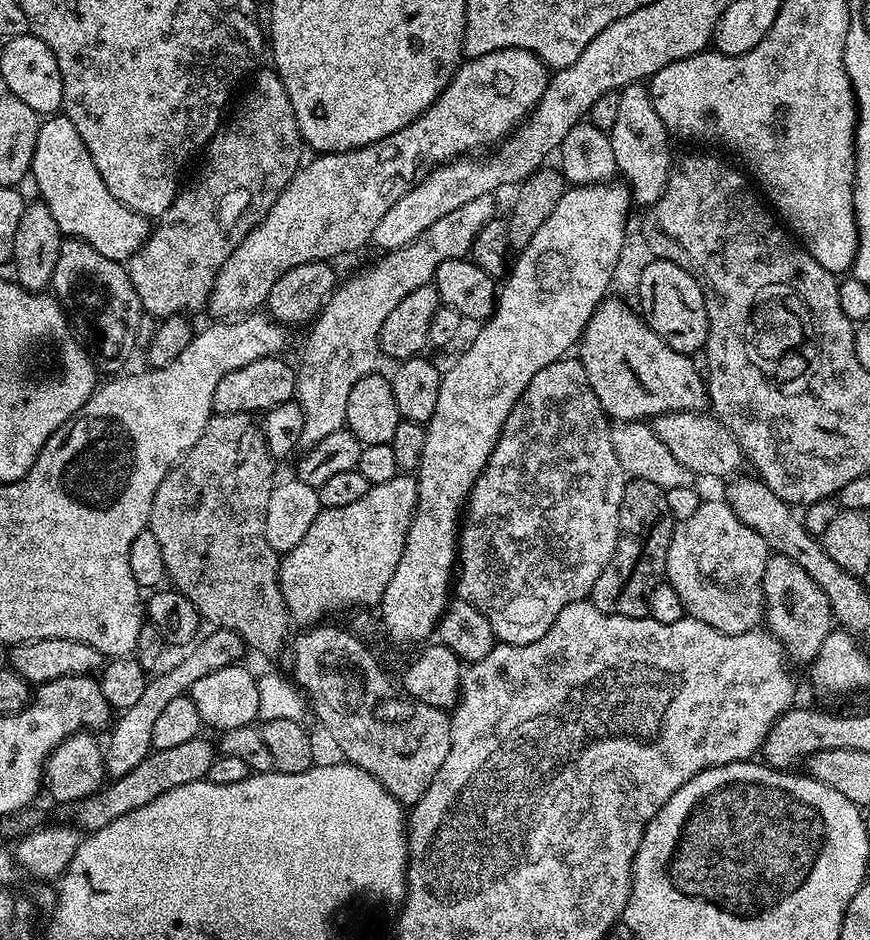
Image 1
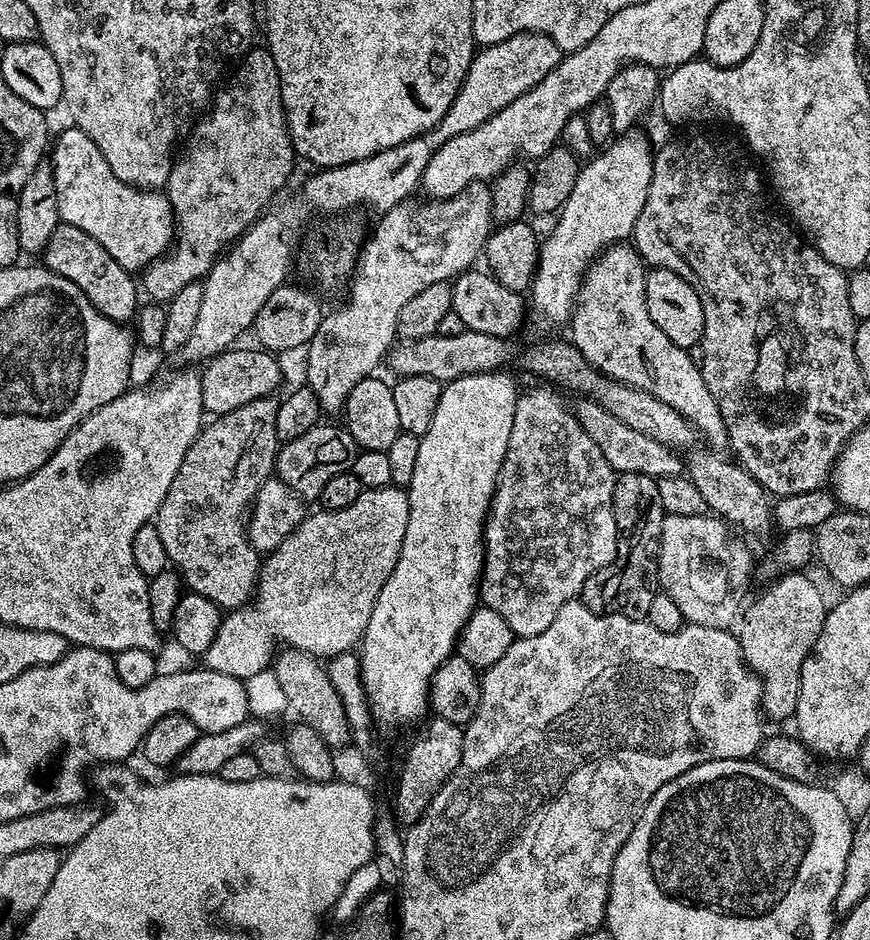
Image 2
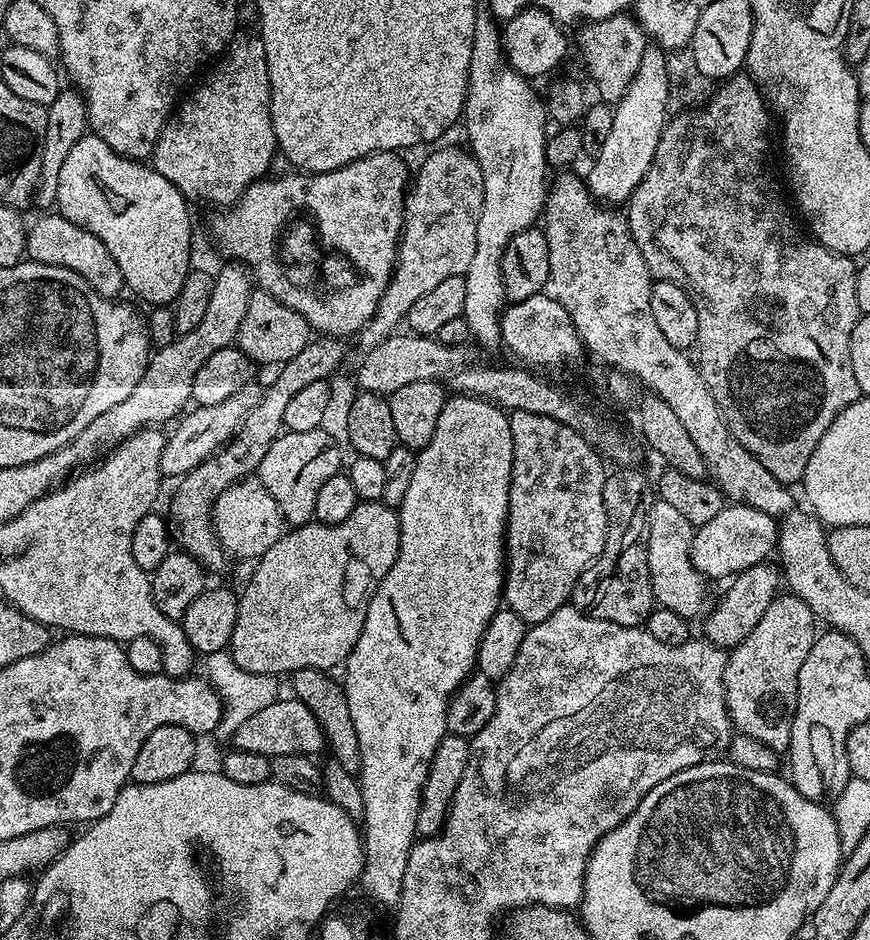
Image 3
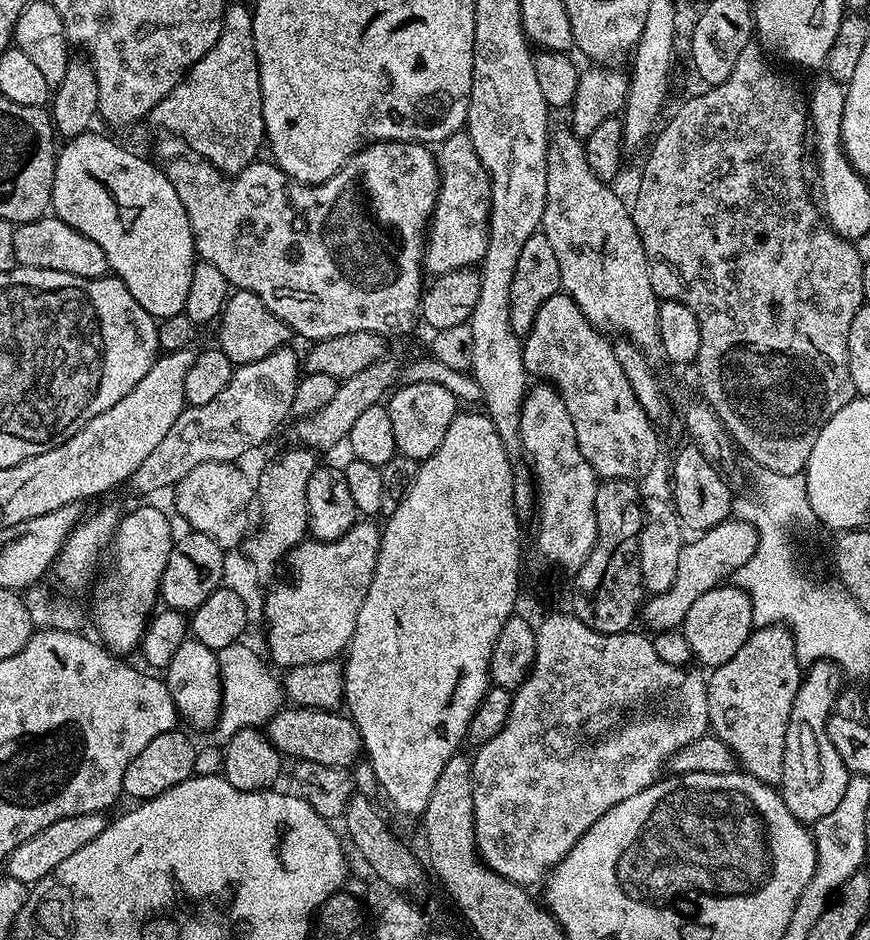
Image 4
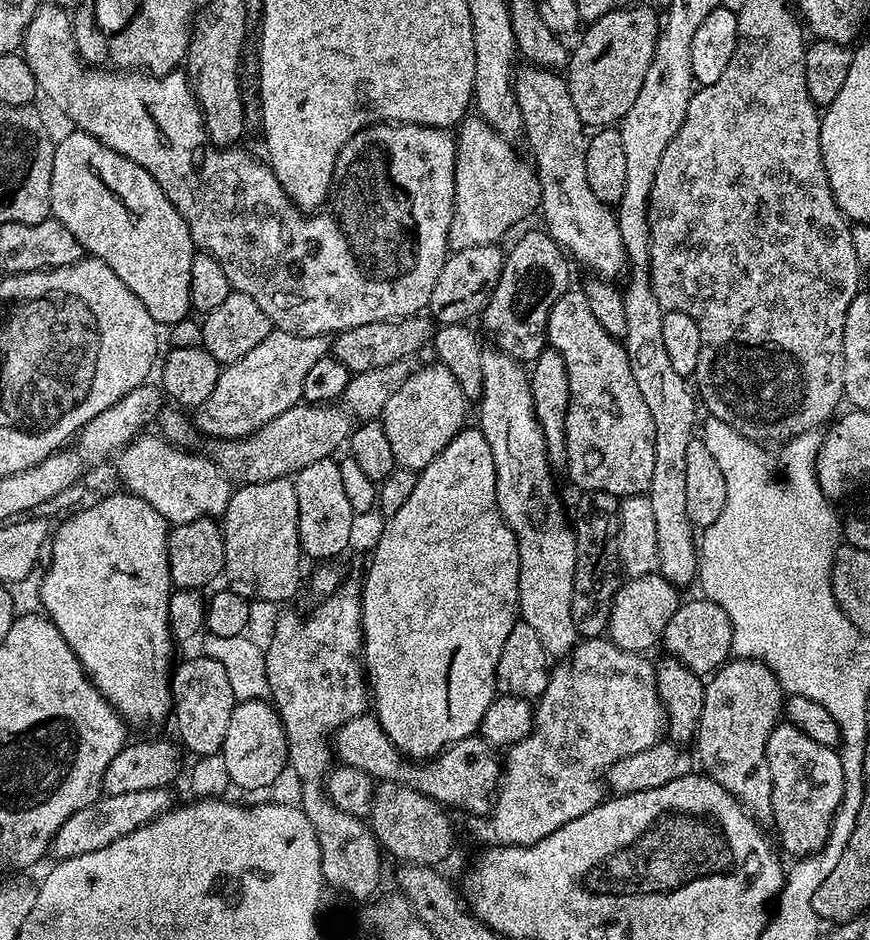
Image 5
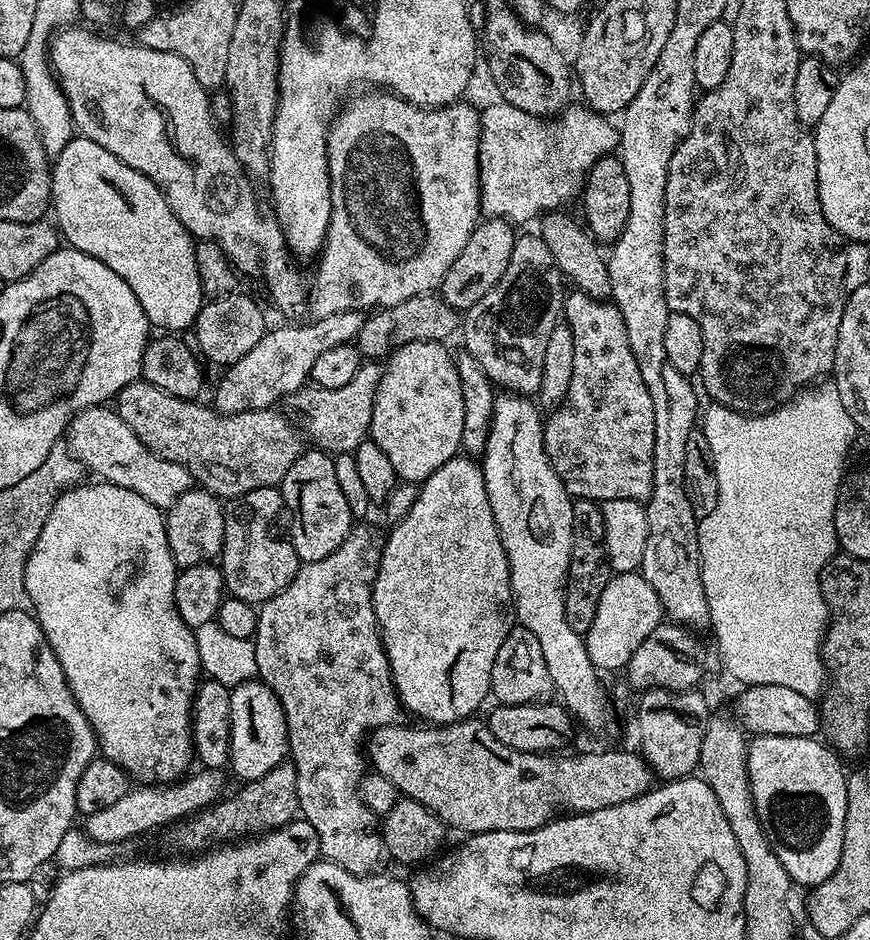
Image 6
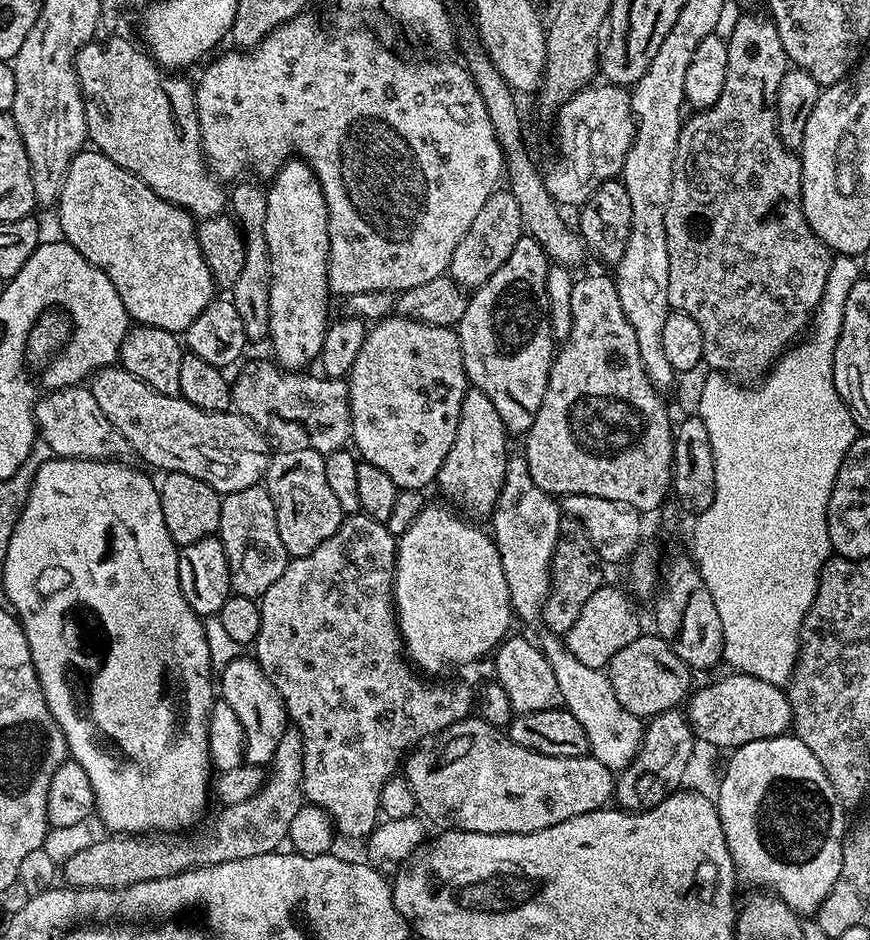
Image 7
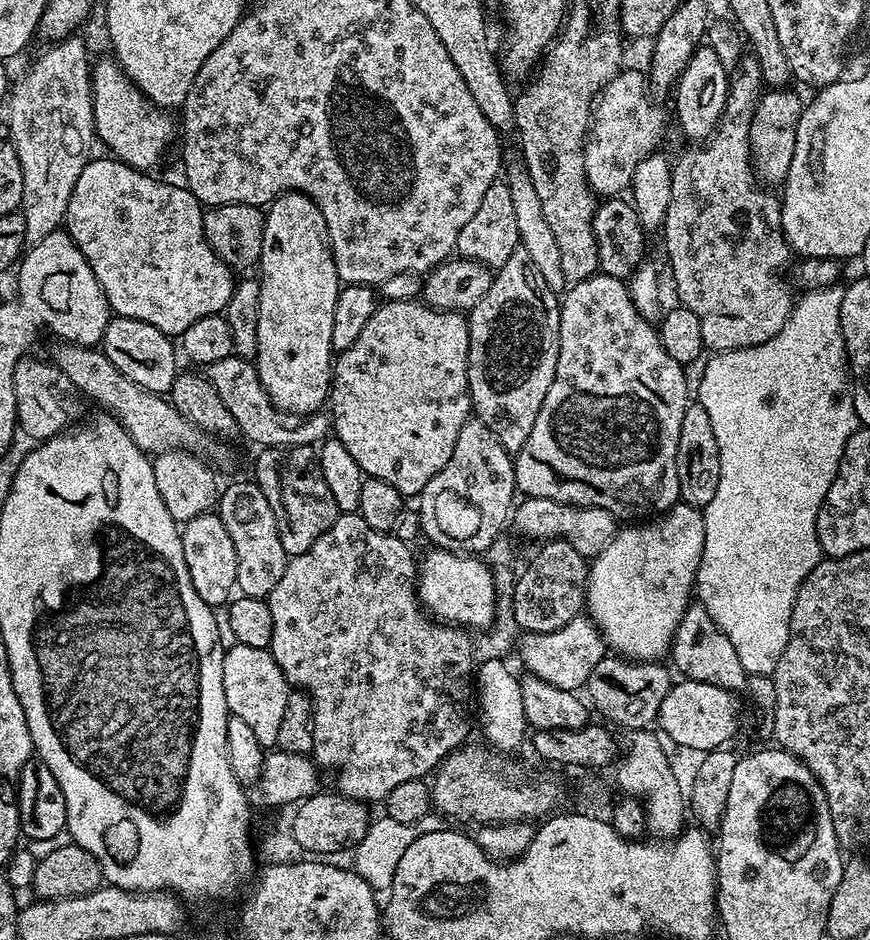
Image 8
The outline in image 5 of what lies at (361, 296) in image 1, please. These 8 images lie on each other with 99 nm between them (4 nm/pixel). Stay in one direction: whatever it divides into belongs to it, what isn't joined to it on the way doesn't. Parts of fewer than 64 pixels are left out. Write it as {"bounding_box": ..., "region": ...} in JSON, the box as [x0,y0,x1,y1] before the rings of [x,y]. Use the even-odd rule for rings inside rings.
{"bounding_box":[448,114,540,252],"region":[[[469,114],[454,132],[456,161],[454,162],[454,214],[448,230],[448,247],[452,252],[466,250],[475,244],[495,244],[507,228],[512,228],[523,216],[537,211],[540,203],[540,177],[527,159],[523,160],[501,133],[494,131],[479,115]]]}

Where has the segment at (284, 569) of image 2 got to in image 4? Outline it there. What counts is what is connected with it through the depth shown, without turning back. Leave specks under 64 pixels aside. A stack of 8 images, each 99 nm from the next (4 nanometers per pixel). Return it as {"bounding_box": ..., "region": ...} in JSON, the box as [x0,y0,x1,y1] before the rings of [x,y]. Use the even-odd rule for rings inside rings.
{"bounding_box":[264,522,381,670],"region":[[[357,522],[349,532],[342,534],[342,538],[337,540],[305,538],[288,553],[288,580],[282,581],[277,588],[270,589],[268,597],[264,600],[264,620],[268,623],[267,655],[277,669],[287,670],[303,664],[335,660],[347,649],[378,562],[381,529],[372,524],[375,523]]]}

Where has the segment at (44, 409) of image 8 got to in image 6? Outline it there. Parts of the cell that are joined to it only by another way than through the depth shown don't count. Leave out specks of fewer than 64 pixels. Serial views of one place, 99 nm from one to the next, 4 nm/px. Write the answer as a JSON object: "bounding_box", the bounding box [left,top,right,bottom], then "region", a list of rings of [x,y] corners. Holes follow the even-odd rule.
{"bounding_box":[66,406,194,510],"region":[[[97,406],[82,410],[69,422],[66,431],[66,443],[73,456],[77,456],[89,473],[97,472],[109,484],[117,484],[126,490],[134,490],[134,494],[142,494],[146,502],[155,508],[167,510],[181,496],[193,487],[194,481],[186,466],[178,462],[170,462],[154,450],[150,450],[122,422],[115,407]]]}

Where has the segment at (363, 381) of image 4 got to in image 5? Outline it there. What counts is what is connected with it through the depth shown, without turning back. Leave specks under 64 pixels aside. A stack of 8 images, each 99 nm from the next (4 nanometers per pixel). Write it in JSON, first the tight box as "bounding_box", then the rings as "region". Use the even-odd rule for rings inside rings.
{"bounding_box":[214,402,350,485],"region":[[[301,402],[241,440],[219,441],[217,448],[220,449],[214,453],[214,459],[229,481],[237,485],[282,480],[301,472],[306,466],[310,466],[310,462],[327,460],[336,454],[332,452],[339,448],[341,451],[350,435],[348,420],[350,421],[349,413],[343,407]]]}

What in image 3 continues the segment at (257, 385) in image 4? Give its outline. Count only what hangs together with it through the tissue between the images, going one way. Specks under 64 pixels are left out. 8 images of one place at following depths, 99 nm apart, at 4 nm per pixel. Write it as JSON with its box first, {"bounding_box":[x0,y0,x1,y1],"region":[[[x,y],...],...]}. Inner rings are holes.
{"bounding_box":[160,390,257,478],"region":[[[245,390],[234,394],[234,398],[228,398],[226,402],[220,402],[218,406],[206,406],[205,408],[196,406],[187,414],[181,415],[172,436],[170,432],[164,441],[162,462],[160,463],[161,477],[179,478],[185,476],[190,470],[197,468],[205,458],[215,456],[239,432],[246,414],[250,414],[250,410],[256,405],[257,399],[257,393],[254,394],[252,390]]]}

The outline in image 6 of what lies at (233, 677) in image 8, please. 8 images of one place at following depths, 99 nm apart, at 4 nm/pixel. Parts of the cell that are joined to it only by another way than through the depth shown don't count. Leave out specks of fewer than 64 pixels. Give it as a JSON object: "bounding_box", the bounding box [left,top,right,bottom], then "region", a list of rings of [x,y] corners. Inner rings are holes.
{"bounding_box":[230,678,288,782],"region":[[[257,678],[246,680],[241,684],[235,684],[230,689],[230,772],[233,777],[237,776],[237,781],[247,782],[262,778],[262,774],[270,774],[274,766],[278,766],[288,756],[288,723],[286,714],[282,710],[282,702],[266,686],[264,681]]]}

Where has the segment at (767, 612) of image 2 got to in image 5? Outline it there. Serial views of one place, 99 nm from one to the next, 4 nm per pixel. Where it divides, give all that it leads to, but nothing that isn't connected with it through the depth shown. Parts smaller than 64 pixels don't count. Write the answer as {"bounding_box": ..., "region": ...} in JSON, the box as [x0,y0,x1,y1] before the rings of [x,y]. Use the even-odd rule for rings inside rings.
{"bounding_box":[694,659,786,822],"region":[[[729,659],[711,673],[704,685],[702,714],[694,737],[695,759],[699,767],[700,764],[704,767],[701,769],[706,775],[726,789],[757,822],[772,820],[772,775],[766,758],[766,742],[781,719],[785,703],[786,693],[780,687],[778,678],[758,660]]]}

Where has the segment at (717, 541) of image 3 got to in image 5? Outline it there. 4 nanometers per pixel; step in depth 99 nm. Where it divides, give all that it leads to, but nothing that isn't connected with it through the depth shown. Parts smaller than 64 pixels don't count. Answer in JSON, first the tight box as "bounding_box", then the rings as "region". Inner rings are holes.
{"bounding_box":[607,573,680,653],"region":[[[659,573],[625,579],[612,599],[607,639],[627,652],[645,653],[663,637],[666,623],[680,603],[679,589]]]}

